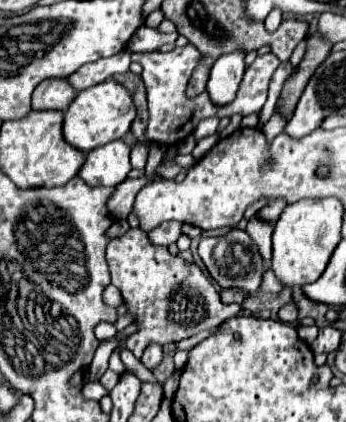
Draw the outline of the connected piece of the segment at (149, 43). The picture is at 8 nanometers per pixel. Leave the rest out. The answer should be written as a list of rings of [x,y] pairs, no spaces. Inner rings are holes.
[[[141,27],[141,29],[133,35],[133,39],[129,41],[127,47],[131,47],[131,52],[133,53],[151,52],[165,45],[165,43],[175,43],[177,37],[179,37],[177,33],[163,35],[163,33],[159,33],[157,29]]]

